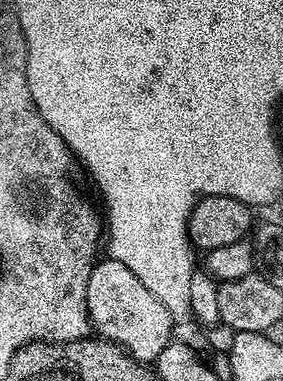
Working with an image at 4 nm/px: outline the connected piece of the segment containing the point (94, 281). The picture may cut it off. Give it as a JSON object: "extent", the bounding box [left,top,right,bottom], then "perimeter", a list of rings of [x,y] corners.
{"extent":[85,257,175,363],"perimeter":[[[105,257],[94,264],[85,288],[85,306],[92,330],[102,340],[115,342],[142,363],[156,362],[172,340],[175,318],[123,263],[113,258]]]}

